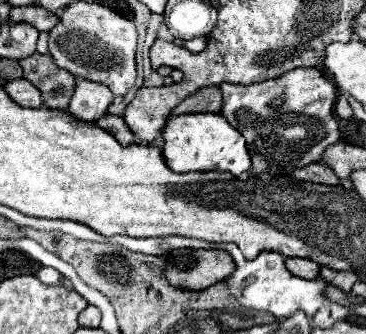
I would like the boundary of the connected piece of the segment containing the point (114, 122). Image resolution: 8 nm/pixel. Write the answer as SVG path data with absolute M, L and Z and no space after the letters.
M103 115L97 125L105 131L109 131L121 145L131 145L131 143L137 143L137 137L135 133L127 127L127 123L123 121L123 117L115 117L115 115Z

